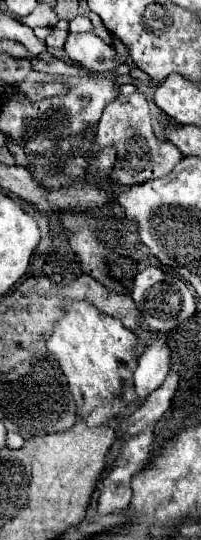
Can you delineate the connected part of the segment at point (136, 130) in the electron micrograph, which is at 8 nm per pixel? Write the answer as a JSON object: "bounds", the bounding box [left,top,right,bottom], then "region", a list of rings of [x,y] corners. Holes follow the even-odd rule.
{"bounds":[97,92,183,184],"region":[[[141,92],[123,96],[119,94],[111,104],[105,106],[103,116],[97,124],[97,146],[115,146],[119,162],[113,168],[113,176],[121,184],[141,184],[151,178],[161,178],[171,172],[183,154],[169,142],[159,142],[151,132],[151,122],[145,122],[145,108],[149,108],[147,98]],[[145,140],[145,146],[143,146]]]}

